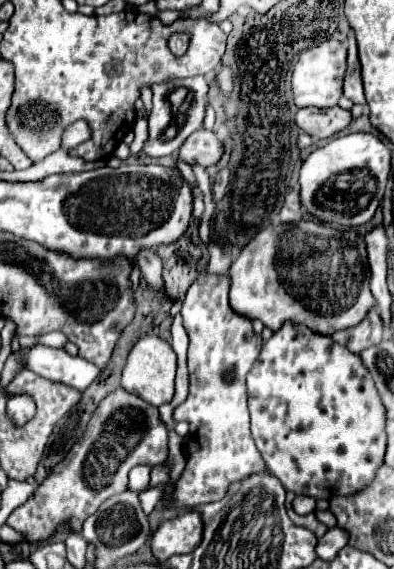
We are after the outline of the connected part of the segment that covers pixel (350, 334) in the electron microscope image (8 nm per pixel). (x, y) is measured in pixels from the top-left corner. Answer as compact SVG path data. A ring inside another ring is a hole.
M366 316L358 326L350 328L350 330L338 330L338 334L334 334L332 338L338 344L342 344L348 350L352 350L352 352L362 352L362 350L366 350L366 348L372 346L370 336L372 336L372 322Z

